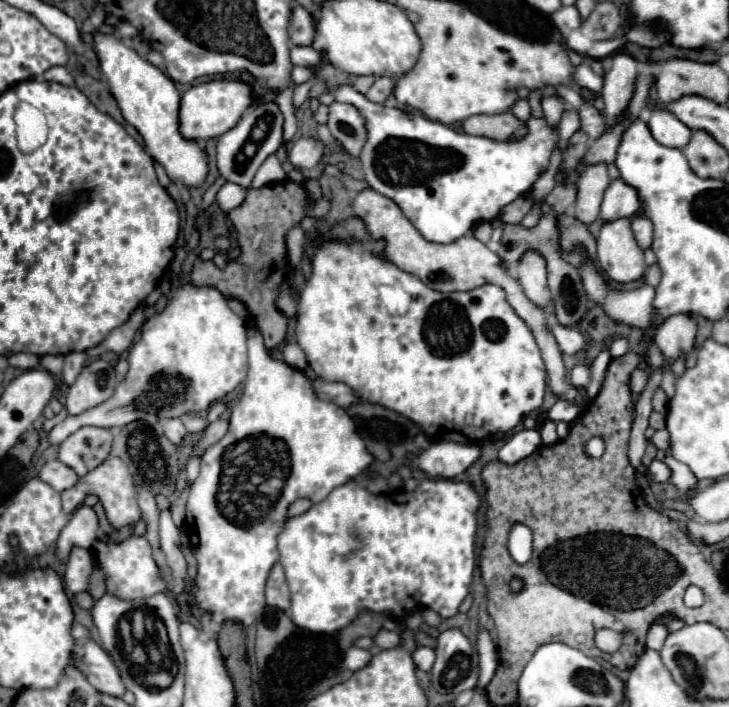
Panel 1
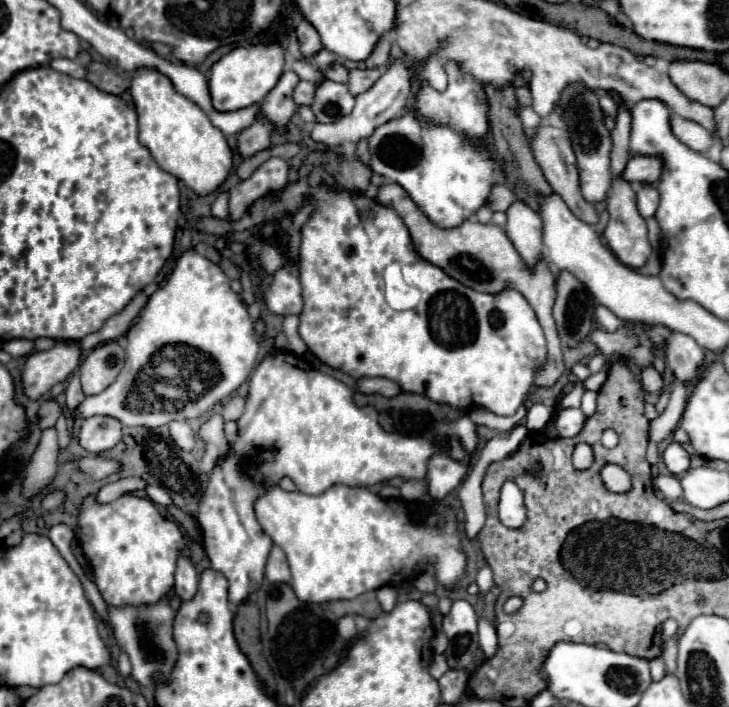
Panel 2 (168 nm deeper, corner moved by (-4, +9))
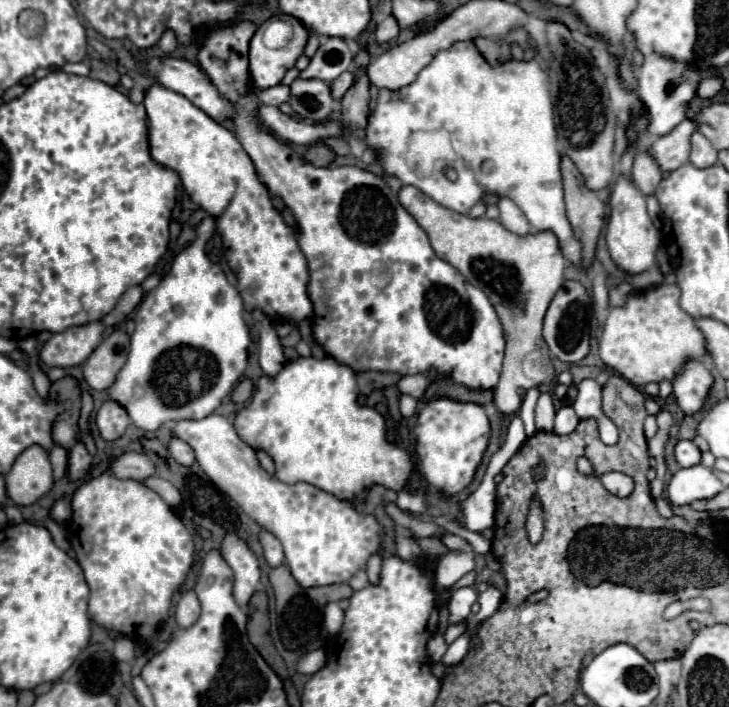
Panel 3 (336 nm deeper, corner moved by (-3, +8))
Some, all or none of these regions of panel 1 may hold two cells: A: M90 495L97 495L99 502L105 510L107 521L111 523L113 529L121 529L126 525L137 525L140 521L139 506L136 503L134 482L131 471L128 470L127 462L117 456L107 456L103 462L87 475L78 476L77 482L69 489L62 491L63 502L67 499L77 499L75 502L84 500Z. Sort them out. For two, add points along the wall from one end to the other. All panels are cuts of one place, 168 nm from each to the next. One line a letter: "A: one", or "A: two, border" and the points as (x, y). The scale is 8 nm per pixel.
A: one

